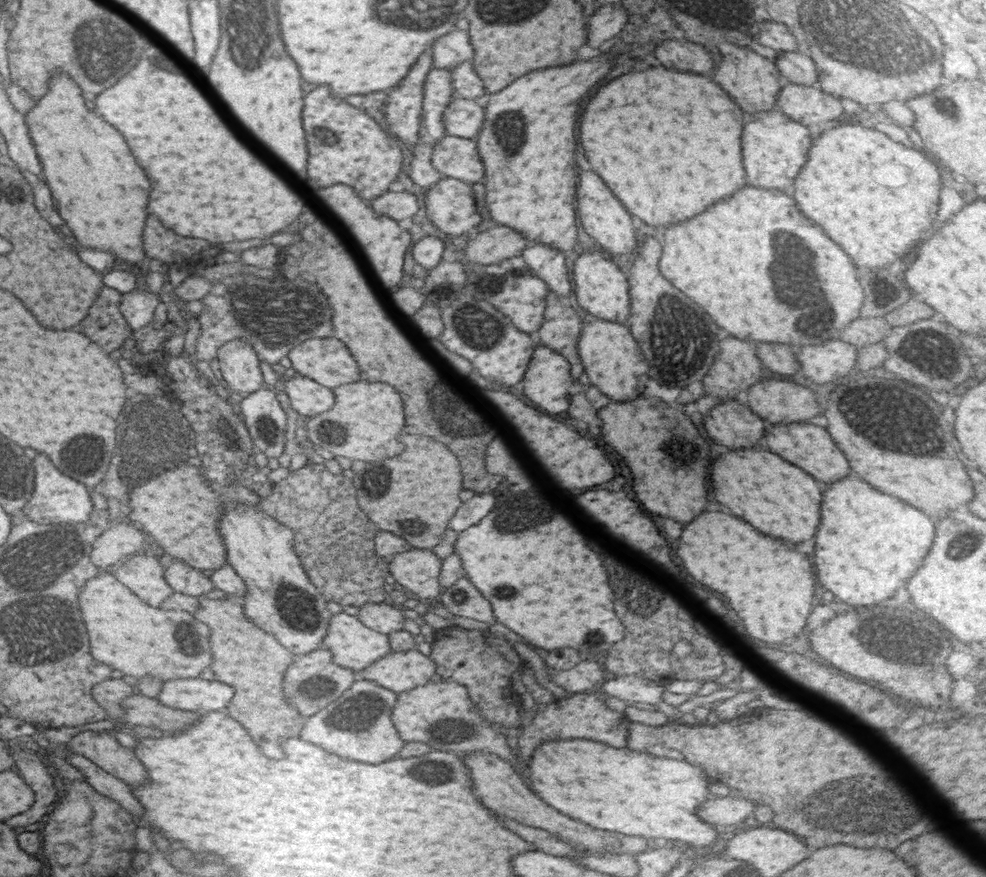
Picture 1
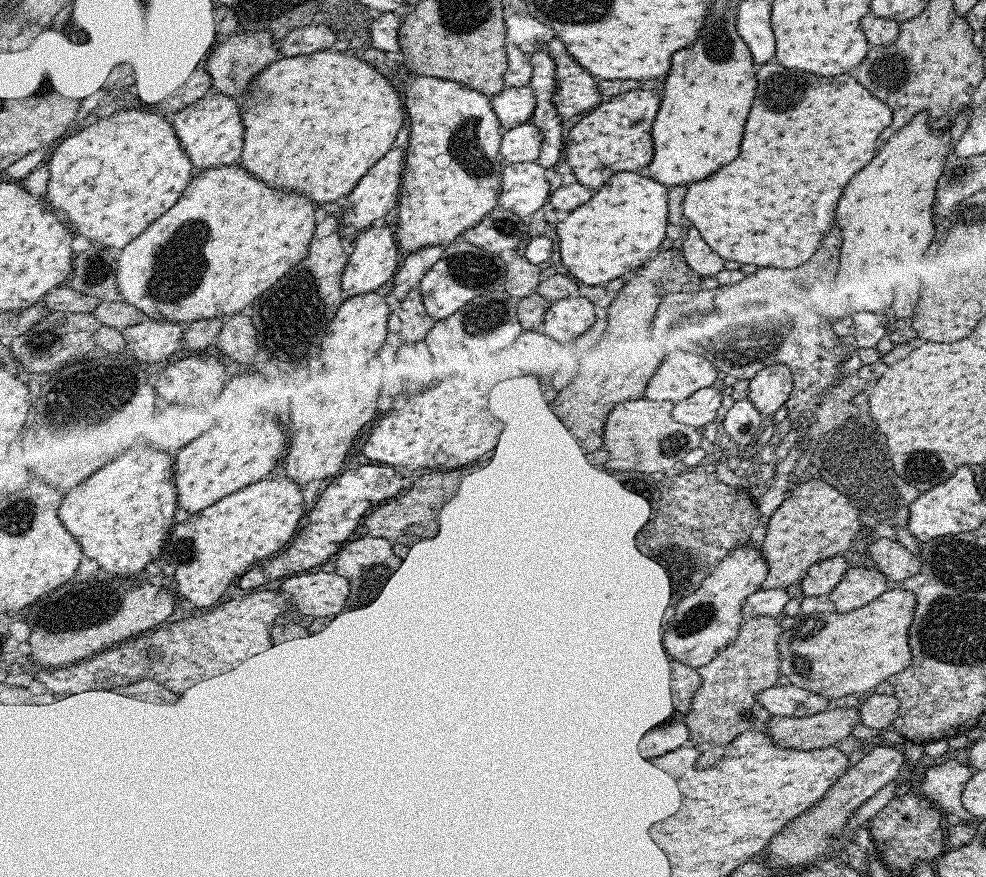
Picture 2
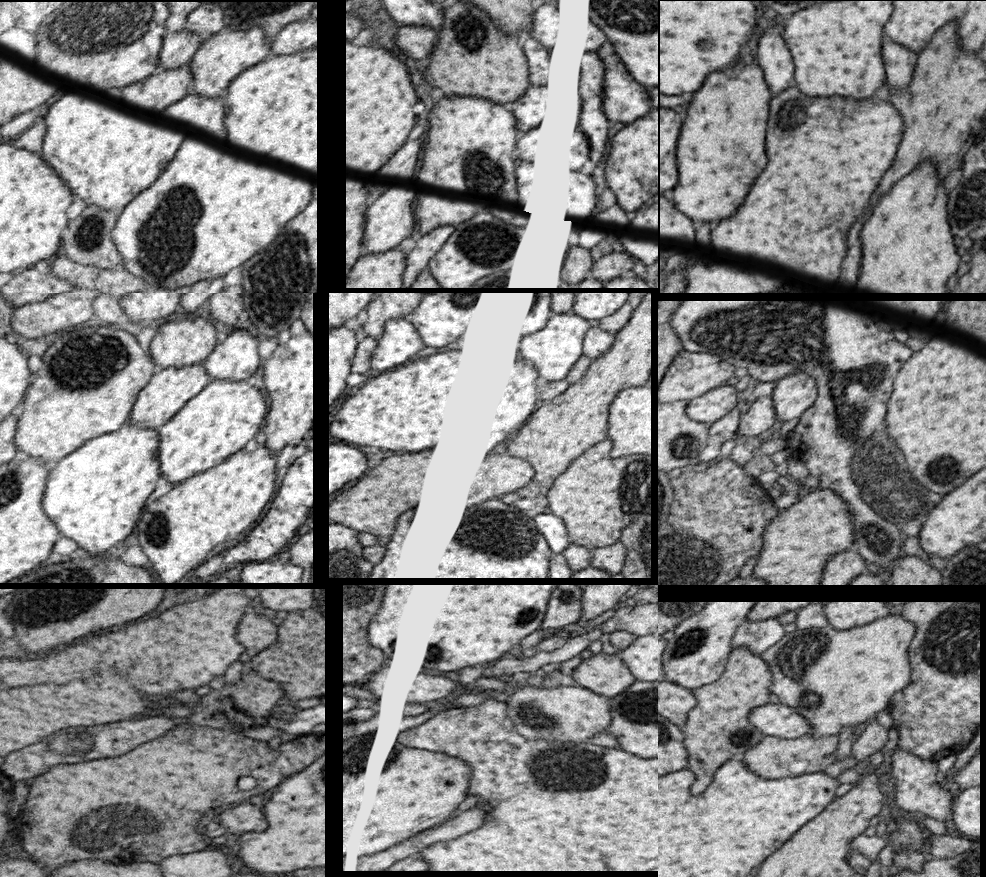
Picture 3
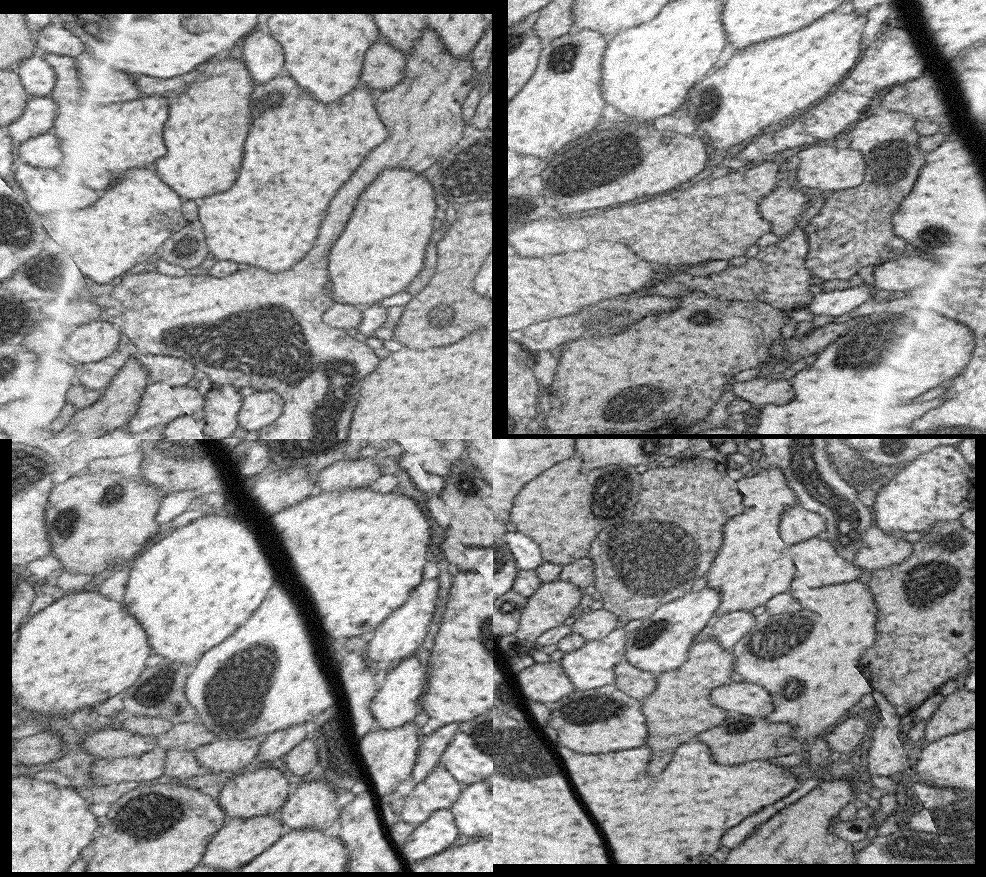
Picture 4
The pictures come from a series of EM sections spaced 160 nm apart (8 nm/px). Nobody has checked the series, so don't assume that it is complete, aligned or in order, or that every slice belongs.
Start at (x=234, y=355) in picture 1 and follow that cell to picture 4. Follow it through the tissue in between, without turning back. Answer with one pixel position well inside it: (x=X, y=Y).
(x=258, y=409)

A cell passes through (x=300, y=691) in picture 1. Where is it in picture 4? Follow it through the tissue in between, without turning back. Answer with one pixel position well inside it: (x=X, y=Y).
(x=637, y=684)

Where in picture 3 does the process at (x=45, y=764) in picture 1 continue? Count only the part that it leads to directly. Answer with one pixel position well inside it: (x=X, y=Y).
(x=916, y=791)

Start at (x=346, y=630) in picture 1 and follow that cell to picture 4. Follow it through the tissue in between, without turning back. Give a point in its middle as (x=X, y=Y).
(x=591, y=667)

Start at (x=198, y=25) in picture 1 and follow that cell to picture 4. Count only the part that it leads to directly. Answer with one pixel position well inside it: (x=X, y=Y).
(x=265, y=58)

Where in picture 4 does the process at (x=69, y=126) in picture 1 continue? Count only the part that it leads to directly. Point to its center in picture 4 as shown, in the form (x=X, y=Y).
(x=382, y=247)

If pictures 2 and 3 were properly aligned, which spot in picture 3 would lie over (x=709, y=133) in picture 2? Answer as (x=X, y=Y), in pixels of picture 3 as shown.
(x=727, y=151)

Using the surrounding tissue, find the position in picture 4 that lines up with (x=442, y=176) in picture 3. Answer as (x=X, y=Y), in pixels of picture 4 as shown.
(x=450, y=629)

